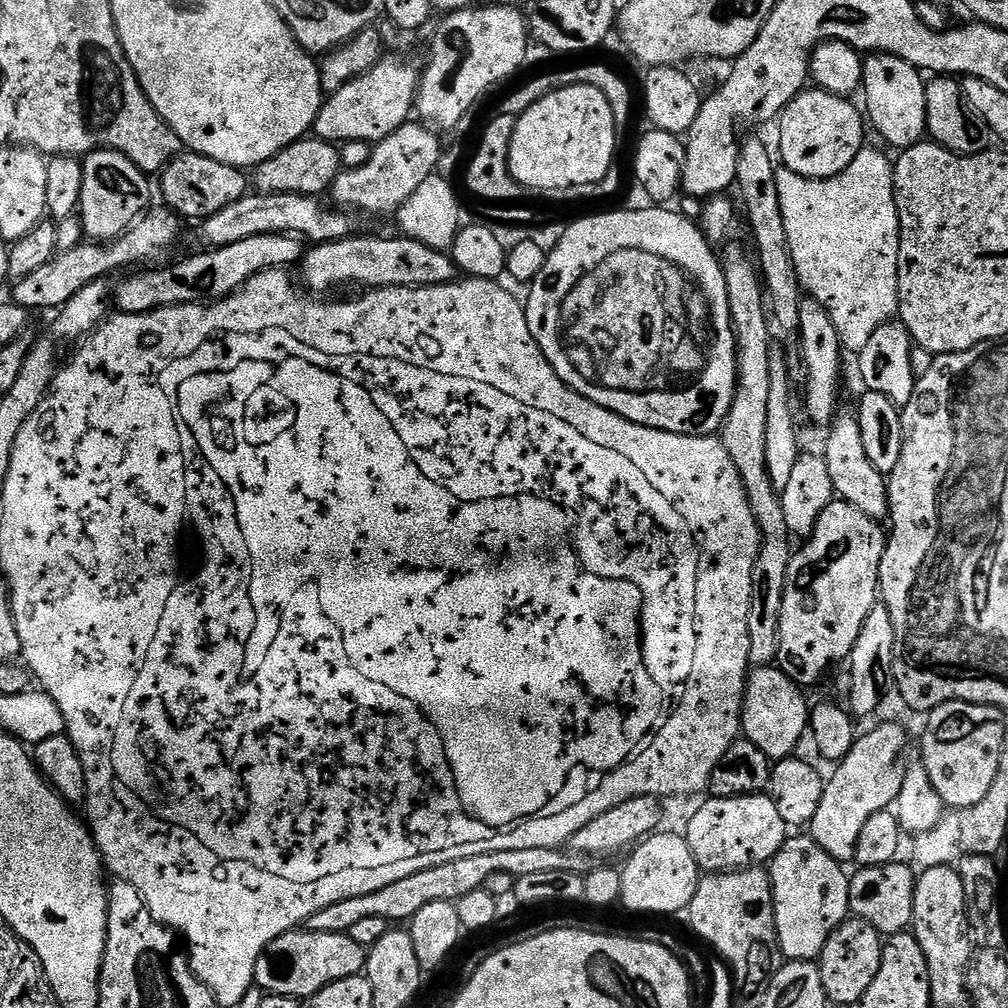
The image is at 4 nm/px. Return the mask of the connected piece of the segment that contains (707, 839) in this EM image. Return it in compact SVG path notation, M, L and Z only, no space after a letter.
M753 794L708 798L688 820L686 839L701 873L731 872L737 868L767 865L789 839L790 829L782 822L771 795Z

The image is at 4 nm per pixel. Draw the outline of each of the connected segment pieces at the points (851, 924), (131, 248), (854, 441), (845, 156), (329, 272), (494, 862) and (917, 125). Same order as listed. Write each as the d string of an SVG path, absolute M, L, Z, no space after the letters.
M849 918L834 929L818 957L822 986L828 995L829 1005L859 1005L866 990L870 990L870 982L874 982L874 978L878 975L878 966L882 966L884 942L885 937L865 920Z
M153 207L145 212L116 240L81 242L78 246L74 246L74 250L57 253L50 262L46 262L46 266L38 266L38 270L33 270L32 273L26 274L26 278L11 285L11 288L13 287L11 303L27 308L32 314L44 312L47 308L59 310L66 302L70 302L70 298L74 298L74 294L78 294L78 290L90 286L90 282L111 277L111 272L116 272L119 268L131 269L136 266L131 264L136 264L139 260L152 260L155 256L170 251L180 240L182 220L171 208L159 207Z
M844 410L832 421L830 431L832 433L824 444L822 457L829 468L835 495L850 506L858 506L858 510L862 510L862 514L866 514L871 520L883 521L888 516L888 481L885 473L879 472L874 462L866 458L866 446L862 446L860 423L851 411Z
M819 86L799 92L778 117L783 167L808 180L828 180L846 170L866 144L866 120L852 102L847 96L835 96Z
M347 236L341 240L313 245L303 256L300 270L313 293L324 294L343 284L360 282L361 289L425 288L453 283L458 269L451 257L441 249L434 249L405 236L378 238L376 236Z
M534 846L534 850L498 850L486 854L474 854L470 858L454 858L454 862L442 862L442 866L430 866L430 870L418 870L418 874L410 874L406 878L398 878L398 882L390 882L390 886L382 886L382 890L374 890L374 894L358 894L358 898L346 898L346 902L334 902L326 906L326 910L318 910L308 919L306 928L318 934L342 934L349 932L358 921L365 918L386 918L389 922L404 920L411 922L414 914L430 902L450 902L466 898L474 890L483 888L490 874L510 874L525 876L526 874L554 874L555 872L579 872L586 874L594 866L593 857L578 856L563 847L547 848Z
M874 52L863 57L864 96L863 111L869 125L876 127L876 132L895 150L912 148L925 139L926 126L926 80L921 69L914 67L897 56L885 52Z

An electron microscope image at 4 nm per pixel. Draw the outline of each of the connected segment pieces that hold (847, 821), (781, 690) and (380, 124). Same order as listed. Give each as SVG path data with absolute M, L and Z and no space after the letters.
M880 724L865 736L863 733L848 757L835 765L836 773L827 777L818 814L814 814L810 825L812 840L836 860L855 861L862 826L873 814L889 811L895 805L909 763L908 732L902 725Z
M753 667L744 686L743 739L758 746L772 762L789 759L810 728L810 700L804 696L807 696L805 689L794 683L780 667Z
M385 54L362 78L331 93L320 107L315 135L333 142L360 141L375 146L394 130L409 123L416 107L416 91L420 89L421 73L408 60Z

